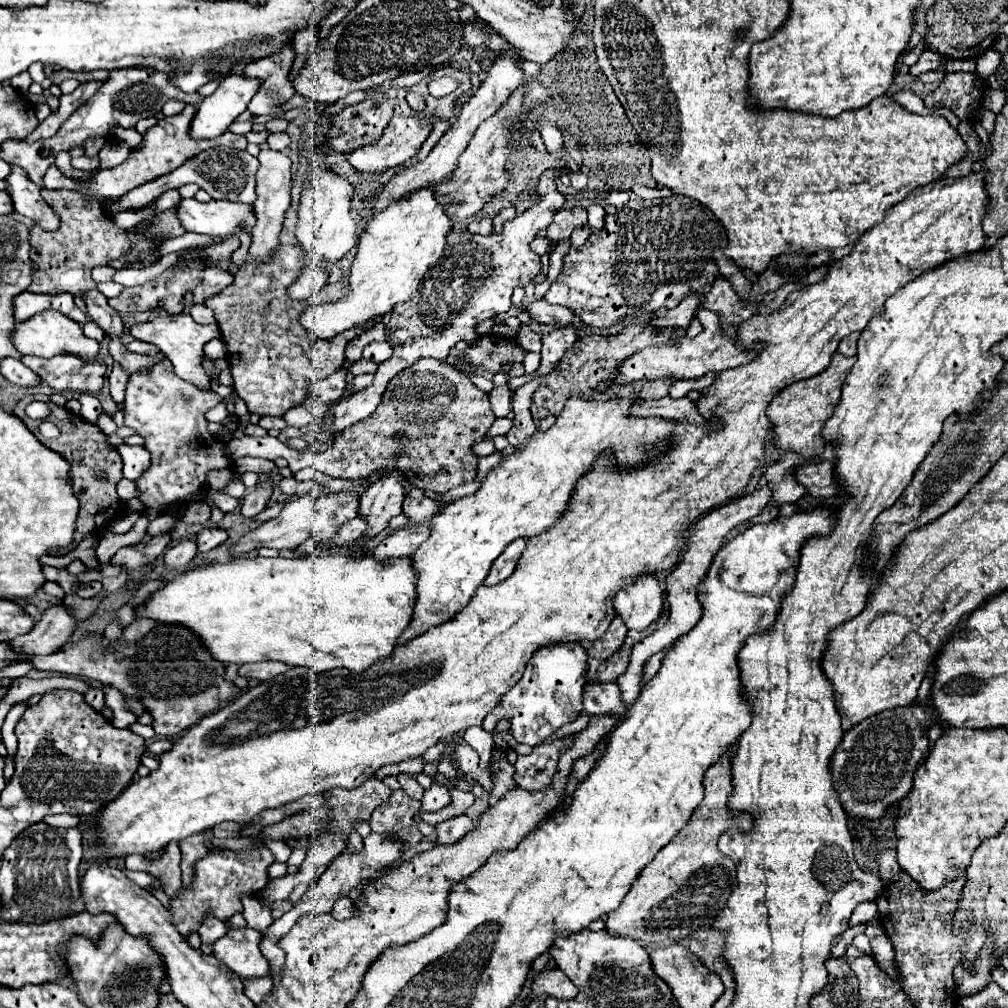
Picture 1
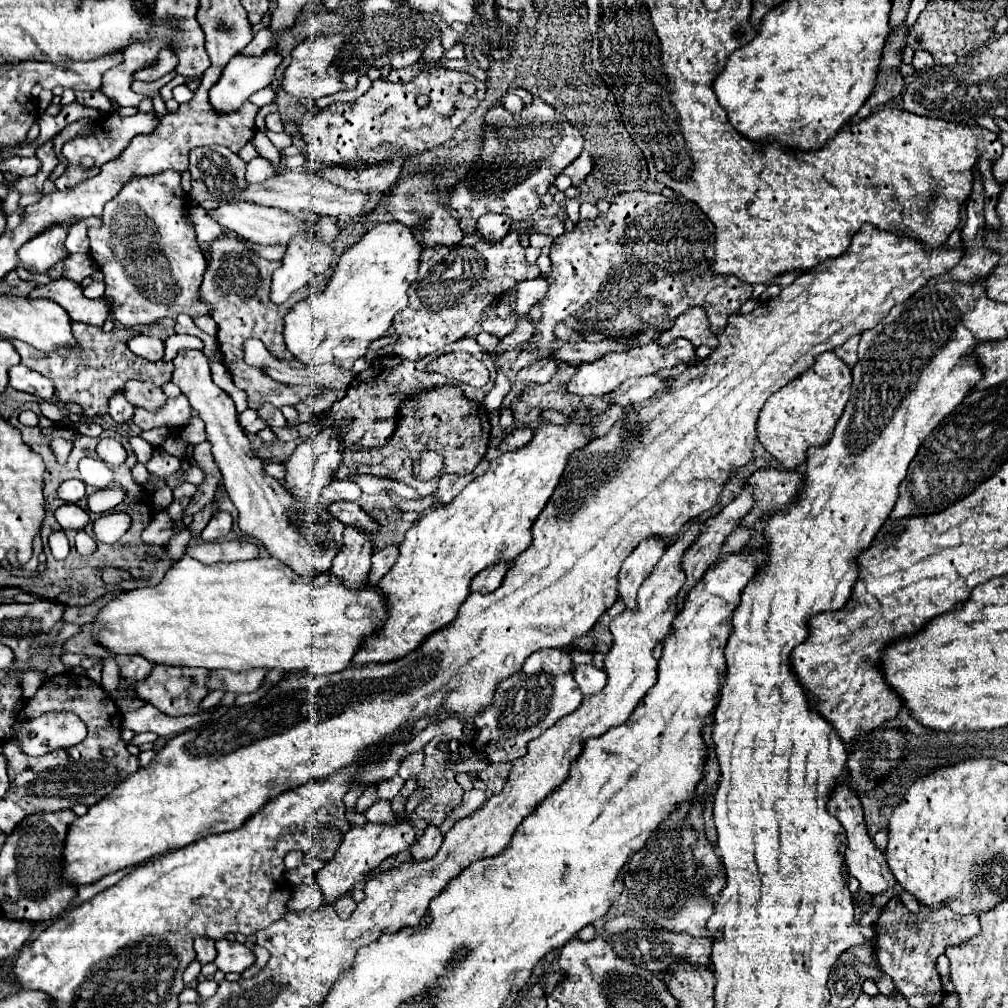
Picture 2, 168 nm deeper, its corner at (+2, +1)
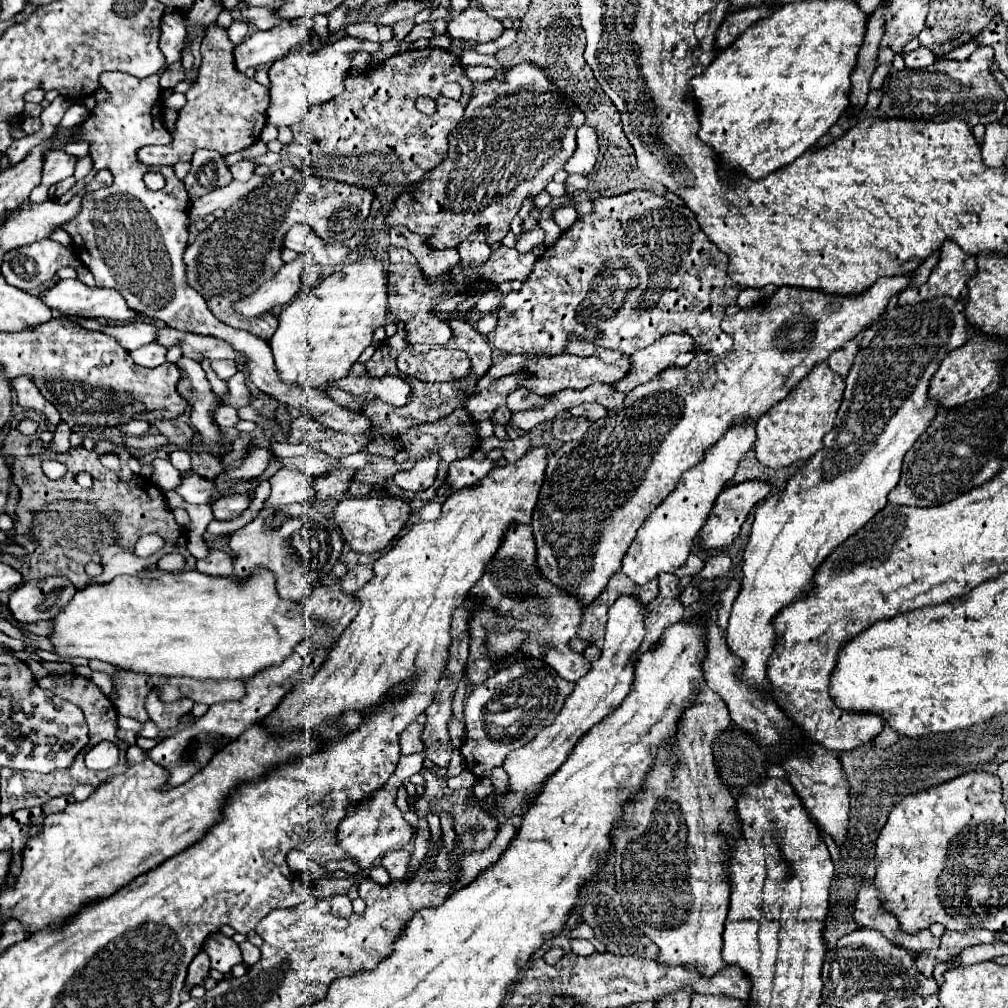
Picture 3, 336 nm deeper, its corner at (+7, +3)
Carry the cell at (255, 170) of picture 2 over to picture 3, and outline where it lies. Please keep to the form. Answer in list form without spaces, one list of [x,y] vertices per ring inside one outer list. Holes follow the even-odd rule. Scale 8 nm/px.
[[[242,160],[242,162],[236,162],[234,166],[230,166],[230,172],[232,172],[234,180],[246,182],[254,174],[254,168],[256,168],[256,164],[252,164],[250,160]]]

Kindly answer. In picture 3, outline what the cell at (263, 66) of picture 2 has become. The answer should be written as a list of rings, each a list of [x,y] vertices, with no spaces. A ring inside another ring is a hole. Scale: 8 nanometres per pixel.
[[[296,18],[294,22],[282,22],[268,32],[254,32],[234,48],[236,70],[246,72],[248,68],[268,66],[274,60],[284,58],[292,48],[300,46],[310,36],[312,28],[312,18]]]

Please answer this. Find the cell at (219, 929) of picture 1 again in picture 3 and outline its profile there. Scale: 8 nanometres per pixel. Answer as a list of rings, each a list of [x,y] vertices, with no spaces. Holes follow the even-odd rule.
[[[204,950],[200,954],[196,954],[196,958],[192,960],[192,964],[188,966],[188,976],[186,976],[186,988],[198,986],[204,982],[204,978],[208,976],[210,970],[210,962],[208,962],[208,954],[204,954]]]

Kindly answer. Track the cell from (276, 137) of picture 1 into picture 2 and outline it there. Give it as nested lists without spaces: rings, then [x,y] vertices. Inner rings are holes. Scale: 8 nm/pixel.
[[[265,132],[267,134],[267,138],[279,148],[279,150],[283,150],[283,148],[287,148],[287,146],[291,146],[291,136],[289,134],[285,134],[285,132]]]

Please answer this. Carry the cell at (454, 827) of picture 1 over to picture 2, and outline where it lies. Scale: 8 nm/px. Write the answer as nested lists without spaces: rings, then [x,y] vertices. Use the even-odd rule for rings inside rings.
[[[429,826],[423,836],[409,848],[411,852],[411,860],[415,862],[421,862],[421,860],[429,860],[437,854],[437,848],[441,846],[441,840],[443,840],[443,834],[439,832],[437,826]]]

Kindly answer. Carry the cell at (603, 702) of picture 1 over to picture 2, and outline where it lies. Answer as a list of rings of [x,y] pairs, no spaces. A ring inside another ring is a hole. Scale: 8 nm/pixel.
[[[573,664],[573,678],[579,684],[583,696],[597,694],[607,684],[607,674],[601,668],[587,666],[587,664]]]

